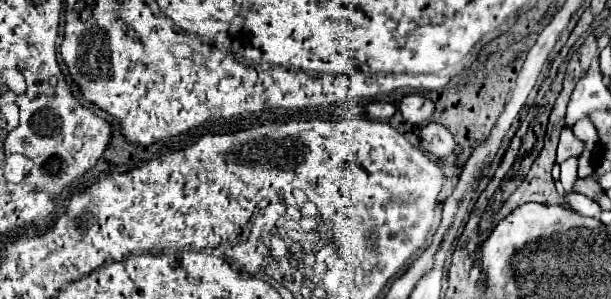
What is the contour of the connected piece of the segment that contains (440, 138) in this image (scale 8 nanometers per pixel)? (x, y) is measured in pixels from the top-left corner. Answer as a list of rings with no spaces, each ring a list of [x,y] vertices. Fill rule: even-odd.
[[[430,122],[420,132],[420,148],[432,154],[434,158],[446,158],[448,154],[454,152],[456,144],[454,144],[452,134],[442,124]]]

